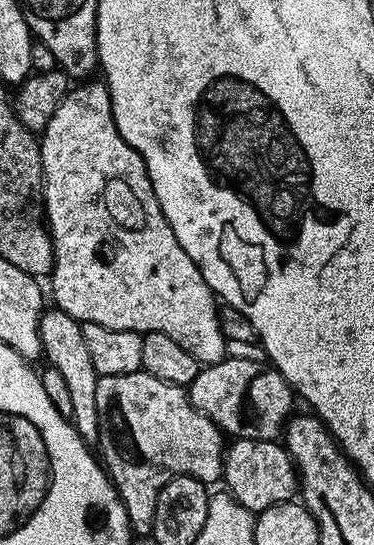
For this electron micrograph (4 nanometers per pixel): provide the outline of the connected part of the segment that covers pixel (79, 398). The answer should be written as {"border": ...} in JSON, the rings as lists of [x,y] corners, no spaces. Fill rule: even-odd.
{"border":[[[49,306],[41,313],[39,322],[39,338],[41,339],[41,351],[48,367],[59,370],[69,387],[71,397],[71,423],[74,430],[80,434],[85,443],[93,446],[97,444],[99,434],[99,410],[95,407],[95,386],[97,385],[97,371],[91,362],[91,353],[87,351],[83,339],[81,321],[71,318],[63,309]]]}

